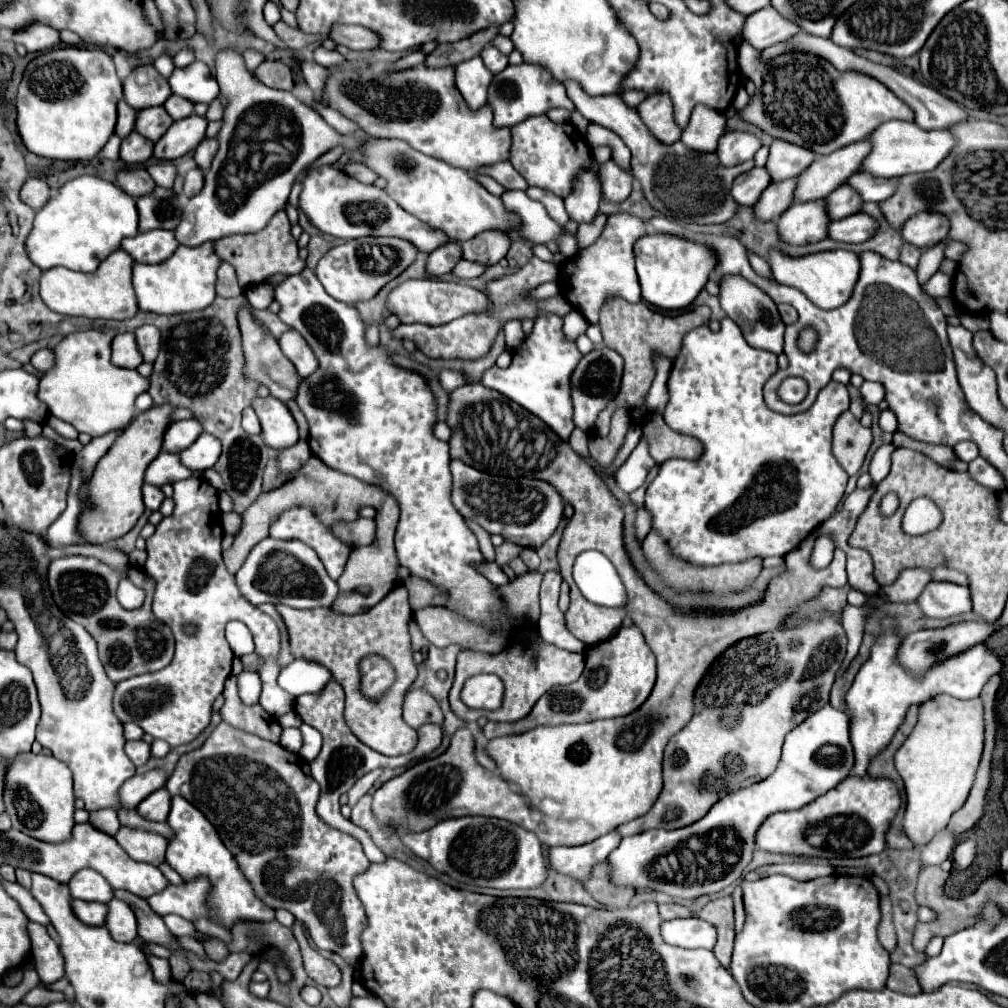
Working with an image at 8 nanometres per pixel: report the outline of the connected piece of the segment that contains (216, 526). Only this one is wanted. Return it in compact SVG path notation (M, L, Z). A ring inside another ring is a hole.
M188 478L174 484L172 498L176 502L172 516L164 518L156 526L156 534L146 540L148 560L144 570L156 580L154 614L172 628L176 654L172 664L158 672L118 682L114 692L114 712L122 722L136 722L146 734L162 738L176 748L194 740L210 724L212 704L232 672L232 650L224 638L224 626L228 620L242 620L250 628L256 654L264 660L260 666L262 708L274 718L280 718L294 708L294 698L276 682L280 672L278 624L238 592L234 574L224 566L218 490L204 478ZM188 624L196 628L192 634L184 632Z

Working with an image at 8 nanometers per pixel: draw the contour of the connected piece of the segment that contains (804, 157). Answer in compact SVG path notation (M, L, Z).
M774 140L770 146L770 158L766 168L772 176L772 182L788 180L798 176L804 168L814 162L816 154L808 148L798 148L796 144L786 144L786 140Z

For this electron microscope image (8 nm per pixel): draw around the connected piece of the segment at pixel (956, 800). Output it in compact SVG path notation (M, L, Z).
M936 696L920 706L918 724L898 748L896 770L908 792L904 832L916 846L928 844L934 834L948 826L950 816L962 808L974 784L974 776L984 748L984 704L980 698L958 700Z

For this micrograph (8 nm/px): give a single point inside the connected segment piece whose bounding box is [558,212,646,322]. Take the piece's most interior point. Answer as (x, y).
(606, 268)

